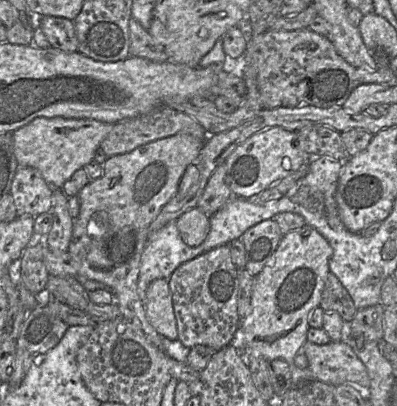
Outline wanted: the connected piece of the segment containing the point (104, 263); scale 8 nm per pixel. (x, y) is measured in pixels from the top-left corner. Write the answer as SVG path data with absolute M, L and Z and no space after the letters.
M178 133L141 145L131 152L108 157L102 165L101 177L89 181L77 194L80 210L74 219L68 252L79 262L77 277L103 283L114 295L114 303L124 318L139 324L147 340L161 348L162 336L146 317L144 302L137 292L140 261L148 239L148 227L161 208L178 191L187 167L199 156L206 140L187 133Z

